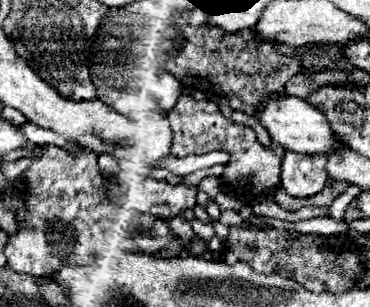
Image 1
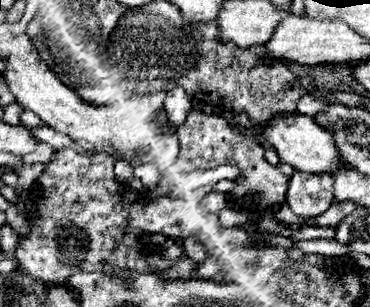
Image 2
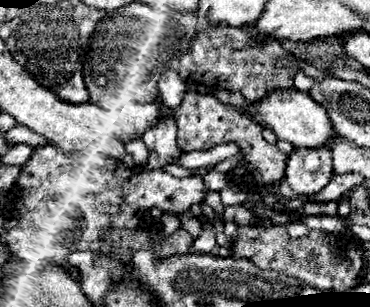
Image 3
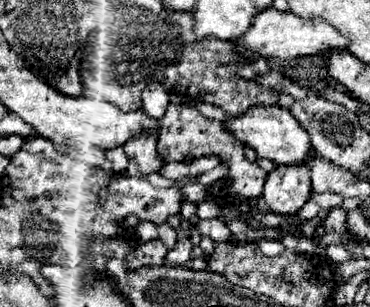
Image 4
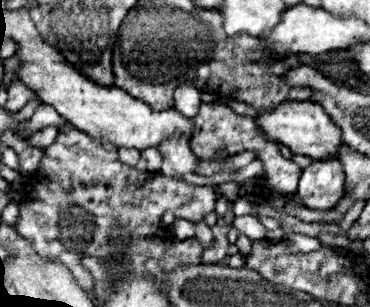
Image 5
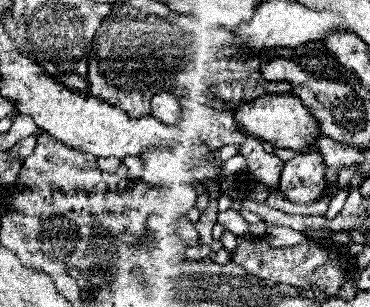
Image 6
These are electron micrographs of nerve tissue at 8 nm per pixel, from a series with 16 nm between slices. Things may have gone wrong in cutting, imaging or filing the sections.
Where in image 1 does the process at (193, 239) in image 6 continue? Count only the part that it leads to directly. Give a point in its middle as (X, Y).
(179, 226)

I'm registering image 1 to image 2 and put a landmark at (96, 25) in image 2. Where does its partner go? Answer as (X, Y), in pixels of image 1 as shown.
(80, 26)

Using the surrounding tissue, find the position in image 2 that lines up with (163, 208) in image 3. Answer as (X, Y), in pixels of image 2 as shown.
(169, 233)

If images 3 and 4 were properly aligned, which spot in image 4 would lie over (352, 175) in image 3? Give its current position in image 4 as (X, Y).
(330, 196)

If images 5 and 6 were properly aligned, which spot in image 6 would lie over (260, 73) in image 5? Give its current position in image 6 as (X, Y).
(237, 68)

